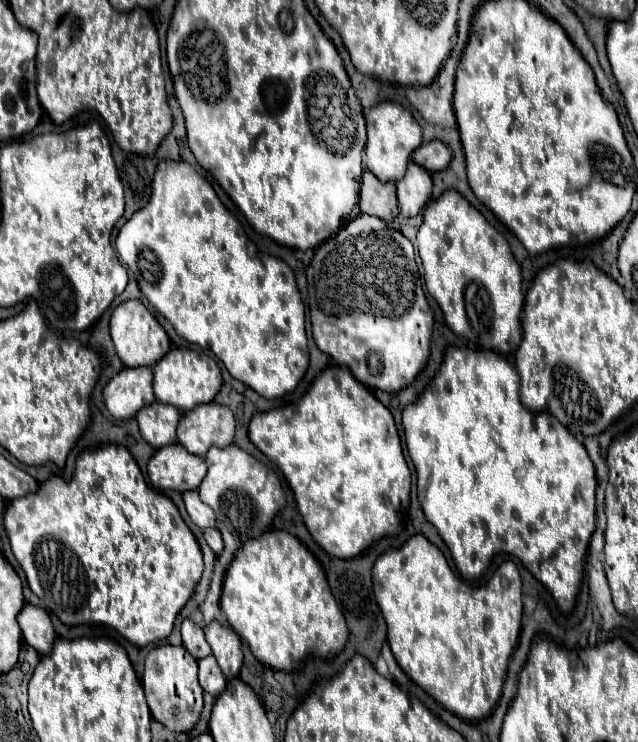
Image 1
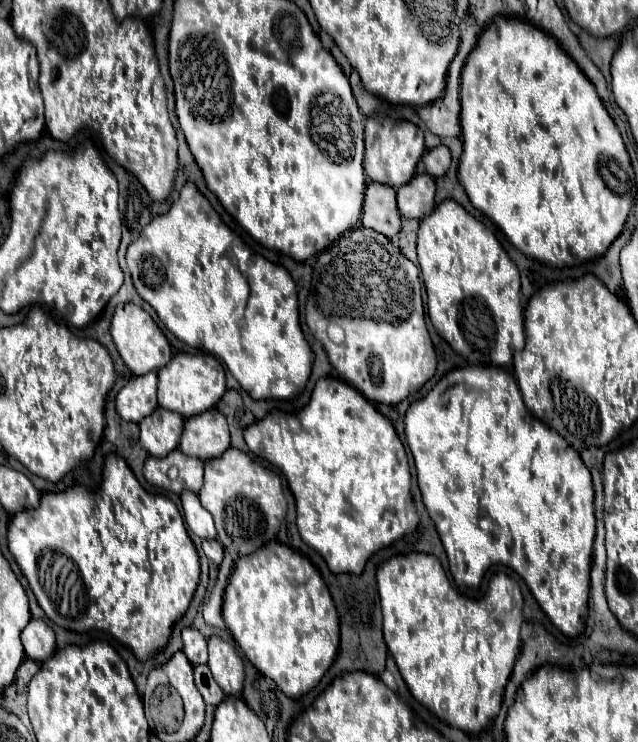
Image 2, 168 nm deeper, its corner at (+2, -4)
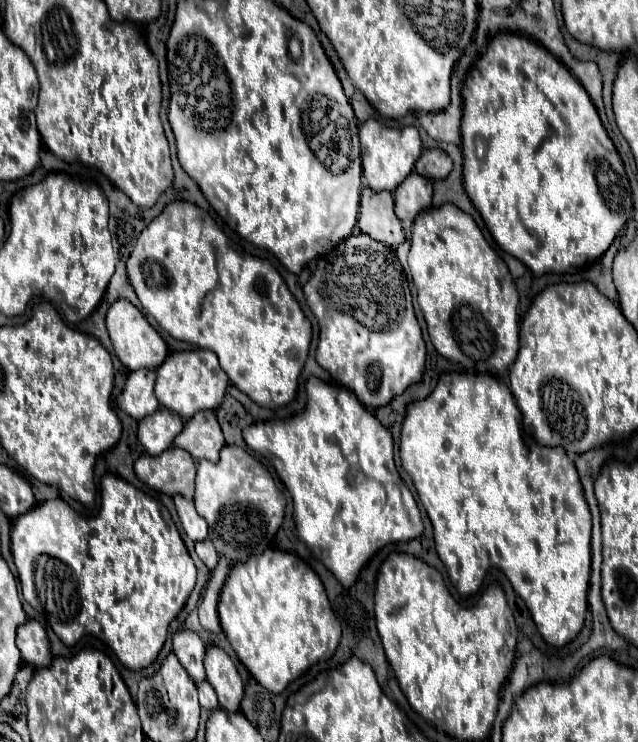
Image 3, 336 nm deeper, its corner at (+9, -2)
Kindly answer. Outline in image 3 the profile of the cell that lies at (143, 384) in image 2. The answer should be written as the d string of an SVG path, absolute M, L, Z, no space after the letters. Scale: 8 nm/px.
M137 369L129 373L121 395L117 397L117 405L121 411L131 415L133 419L143 419L157 411L159 403L153 393L155 385L155 369Z

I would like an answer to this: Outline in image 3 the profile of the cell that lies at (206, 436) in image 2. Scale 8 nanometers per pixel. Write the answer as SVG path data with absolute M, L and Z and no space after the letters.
M199 411L197 415L193 415L173 443L189 451L193 459L207 459L213 463L217 463L219 451L225 445L221 427L213 411Z

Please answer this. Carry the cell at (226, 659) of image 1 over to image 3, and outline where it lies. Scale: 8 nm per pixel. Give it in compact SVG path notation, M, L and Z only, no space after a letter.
M209 645L205 651L207 681L217 691L219 705L225 711L237 711L243 699L243 681L231 661L231 657L217 645Z

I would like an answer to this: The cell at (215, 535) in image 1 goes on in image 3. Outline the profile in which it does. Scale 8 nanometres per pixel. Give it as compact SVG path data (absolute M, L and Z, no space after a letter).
M211 539L197 541L197 543L195 543L195 549L197 549L197 555L199 555L199 559L201 559L201 561L203 561L203 563L205 563L209 569L215 569L219 555L217 555L217 551L215 551L215 547L213 547Z

